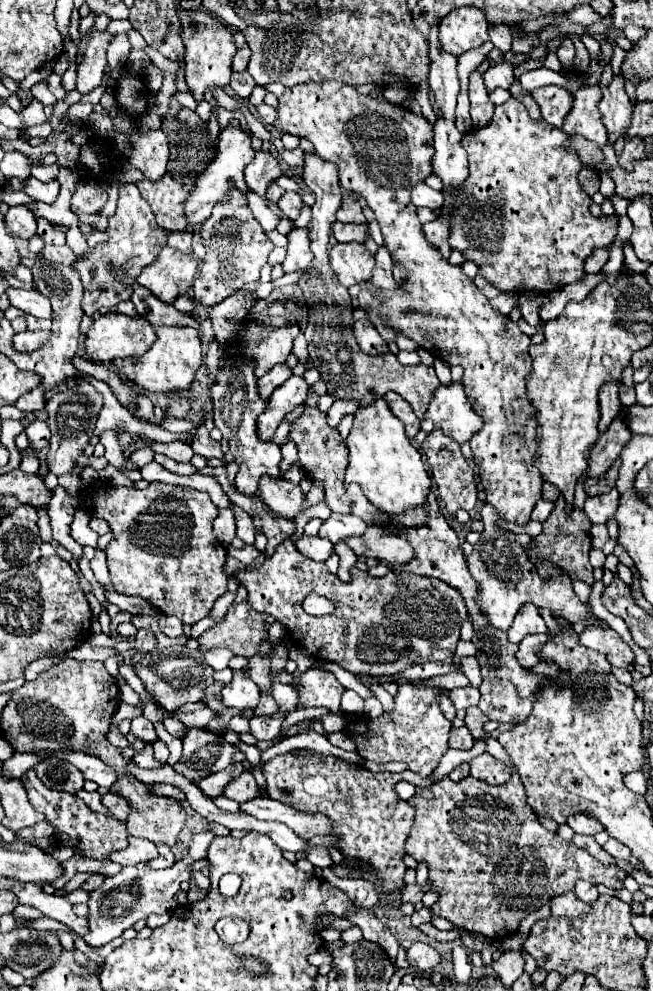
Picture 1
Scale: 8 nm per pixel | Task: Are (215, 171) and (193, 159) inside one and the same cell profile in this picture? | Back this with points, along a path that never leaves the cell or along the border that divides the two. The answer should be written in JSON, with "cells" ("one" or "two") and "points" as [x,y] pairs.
{"cells":"two","points":[[186,200],[190,197],[190,190],[194,187],[198,176],[206,169],[211,159],[214,159],[216,146],[218,145],[218,136],[221,130]]}

